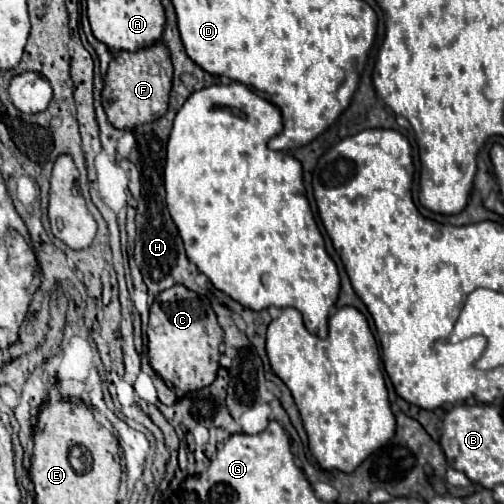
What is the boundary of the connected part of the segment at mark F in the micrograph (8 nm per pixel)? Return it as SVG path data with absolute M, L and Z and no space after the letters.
M161 41L157 45L133 53L115 51L101 91L103 109L109 117L109 123L117 129L133 129L137 125L151 123L163 117L167 113L171 83L173 83L173 65L167 47Z

